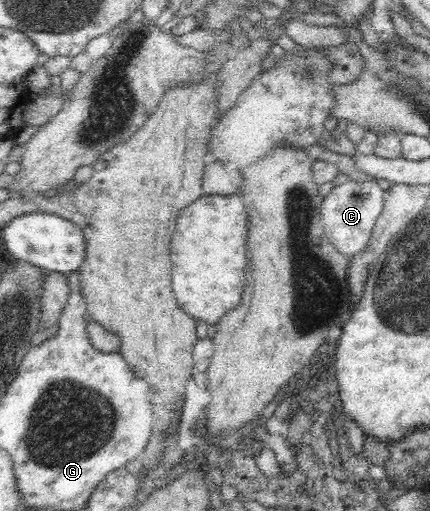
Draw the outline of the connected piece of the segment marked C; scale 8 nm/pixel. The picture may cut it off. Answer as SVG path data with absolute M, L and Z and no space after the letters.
M346 179L336 185L330 194L323 198L321 206L321 222L326 232L326 238L348 260L356 253L362 252L370 235L372 235L376 219L383 209L383 190L374 179L356 181Z

